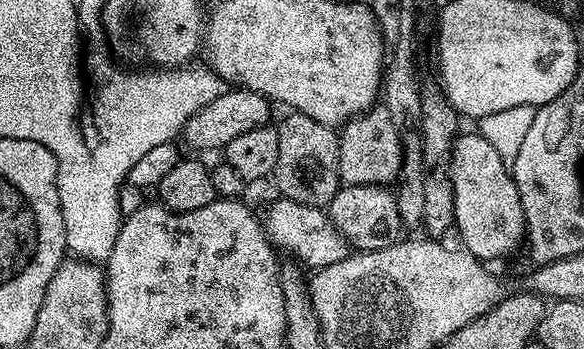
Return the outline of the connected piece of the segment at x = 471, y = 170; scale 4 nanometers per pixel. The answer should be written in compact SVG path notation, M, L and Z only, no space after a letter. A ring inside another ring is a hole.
M479 131L461 132L452 143L449 175L453 181L455 232L460 232L463 248L485 263L504 257L525 240L524 212L518 187L510 172L509 162L494 151Z

